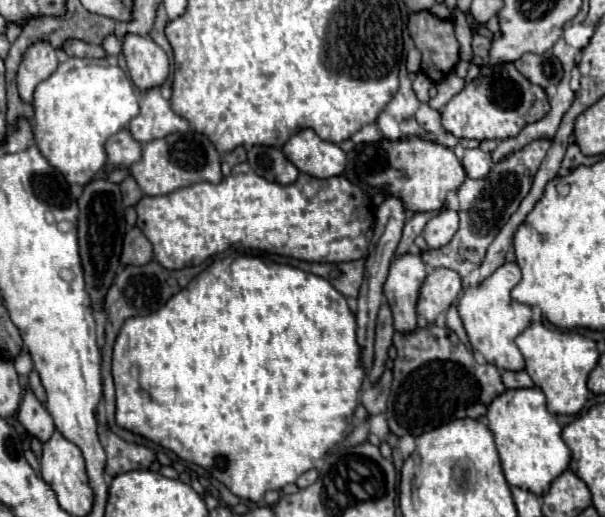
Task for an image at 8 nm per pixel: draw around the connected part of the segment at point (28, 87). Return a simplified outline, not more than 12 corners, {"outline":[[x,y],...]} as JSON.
{"outline":[[50,44],[26,50],[18,76],[22,102],[32,102],[34,88],[58,66]]}

